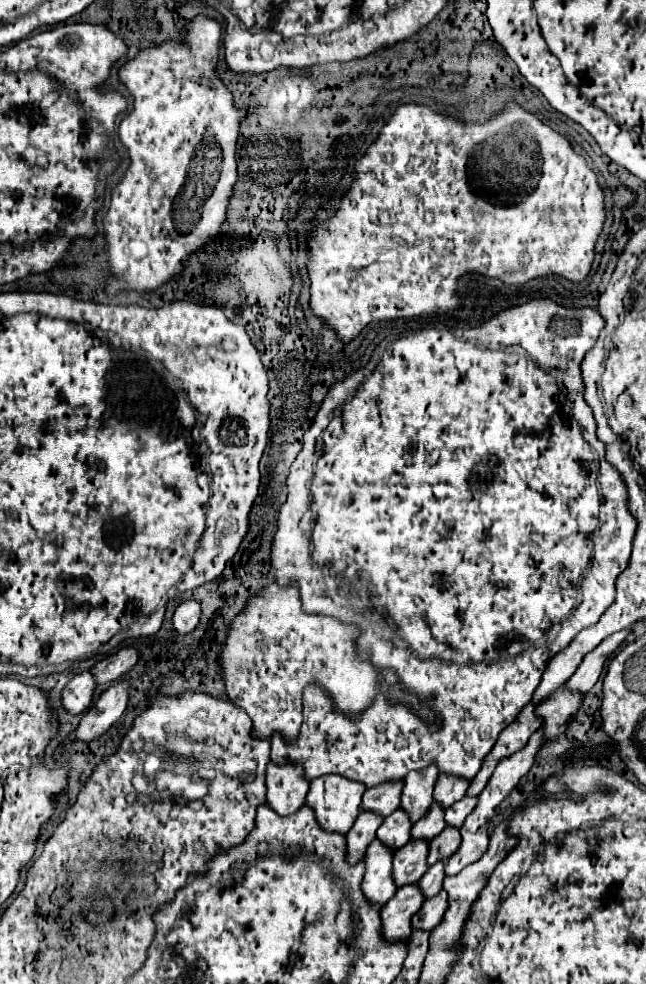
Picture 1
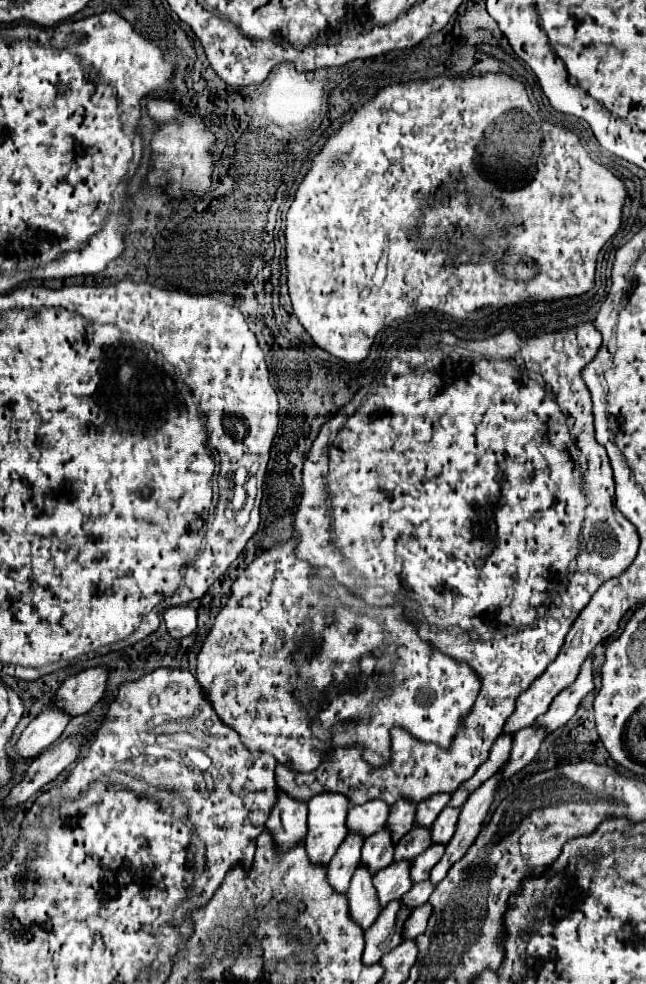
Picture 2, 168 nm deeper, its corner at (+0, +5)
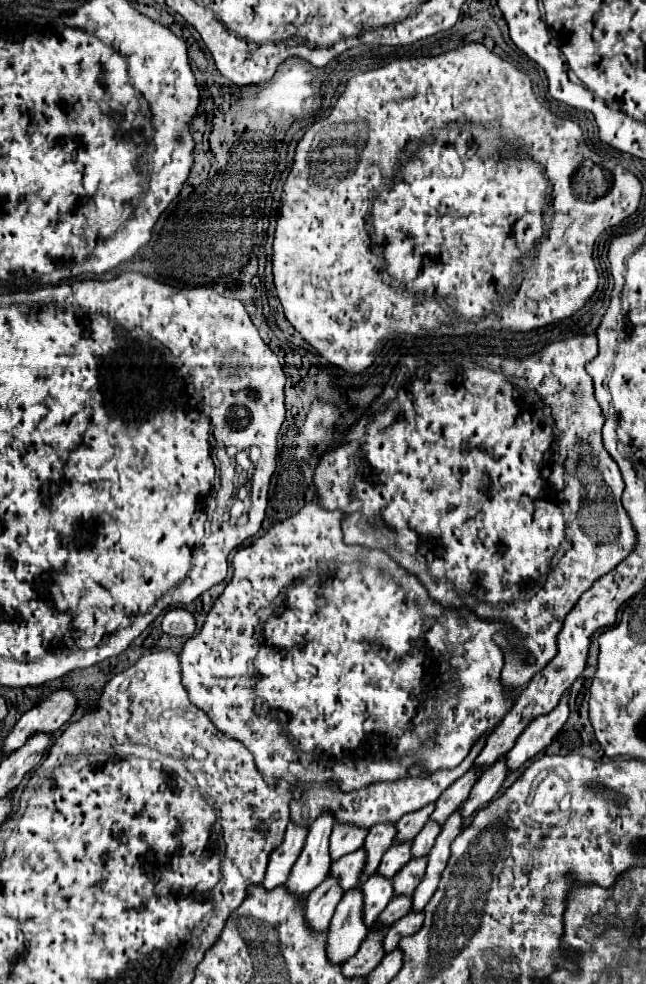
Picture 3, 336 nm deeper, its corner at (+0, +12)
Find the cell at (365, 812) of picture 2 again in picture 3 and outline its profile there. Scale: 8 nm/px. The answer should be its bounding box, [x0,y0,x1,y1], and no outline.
[330,827,368,861]

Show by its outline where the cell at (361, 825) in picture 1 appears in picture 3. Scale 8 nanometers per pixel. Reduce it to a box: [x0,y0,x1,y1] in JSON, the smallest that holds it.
[304,875,342,933]

